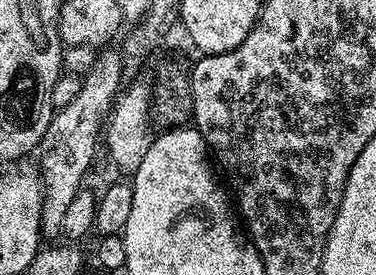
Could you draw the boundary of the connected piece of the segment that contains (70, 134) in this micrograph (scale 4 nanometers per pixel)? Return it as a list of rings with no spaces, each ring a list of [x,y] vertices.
[[[101,50],[92,68],[81,78],[74,101],[70,101],[66,109],[53,114],[50,125],[42,137],[38,148],[40,154],[38,170],[40,179],[44,182],[40,234],[45,240],[56,241],[61,238],[62,220],[66,217],[66,209],[70,201],[74,201],[76,194],[85,186],[84,174],[91,169],[92,158],[96,155],[96,138],[98,140],[101,138],[106,118],[122,87],[120,73],[124,73],[125,69],[119,50]]]

